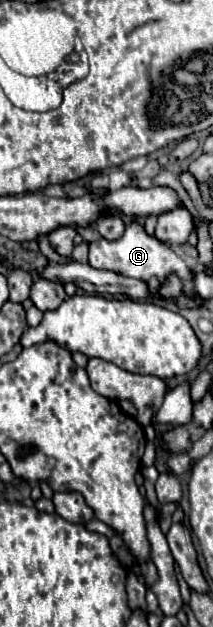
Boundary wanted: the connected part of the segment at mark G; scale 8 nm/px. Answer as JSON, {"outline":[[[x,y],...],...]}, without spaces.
{"outline":[[[137,221],[127,225],[125,235],[117,241],[107,241],[107,239],[93,241],[89,245],[89,265],[95,267],[95,269],[109,269],[109,271],[115,271],[119,275],[135,277],[135,279],[141,279],[141,281],[149,281],[151,277],[159,277],[163,281],[169,273],[177,273],[179,279],[185,283],[187,295],[193,295],[191,269],[177,257],[173,247],[161,243],[157,237],[149,237]]]}

